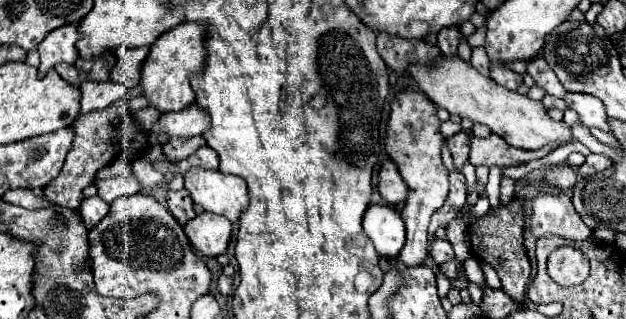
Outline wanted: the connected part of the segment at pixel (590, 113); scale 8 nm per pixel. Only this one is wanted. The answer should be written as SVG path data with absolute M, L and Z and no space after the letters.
M567 92L565 94L565 104L575 110L579 114L579 120L581 124L593 128L601 128L601 130L607 130L609 132L609 124L607 124L607 114L603 110L603 104L601 100L593 98L591 94L581 94L581 92Z

